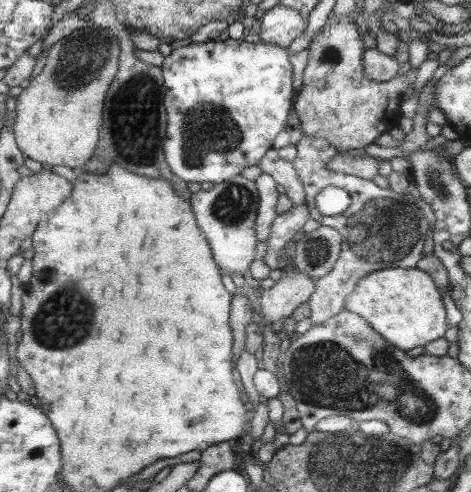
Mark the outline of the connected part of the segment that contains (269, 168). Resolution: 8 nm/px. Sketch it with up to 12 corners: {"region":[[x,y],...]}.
{"region":[[267,150],[256,165],[283,186],[292,206],[303,204],[304,190],[292,162]]}

